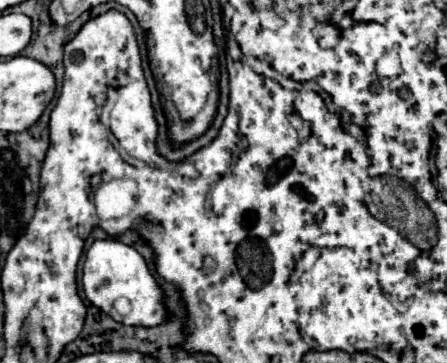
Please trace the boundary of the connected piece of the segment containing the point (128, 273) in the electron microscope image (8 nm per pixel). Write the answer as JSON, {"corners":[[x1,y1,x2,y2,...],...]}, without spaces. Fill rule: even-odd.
{"corners":[[106,238,106,240,96,240,88,252,86,252,86,260,84,260,84,292,86,298,98,306,100,310,104,310,106,314,110,314,116,322,122,322,126,326,160,326,168,320,168,312,164,308,164,292,158,286,158,282,154,280,154,276,150,274,144,258,138,254,138,250,134,250,128,244,122,244,116,238],[118,298,126,298,130,302,130,314,128,316,120,316,114,308,114,300]]}

